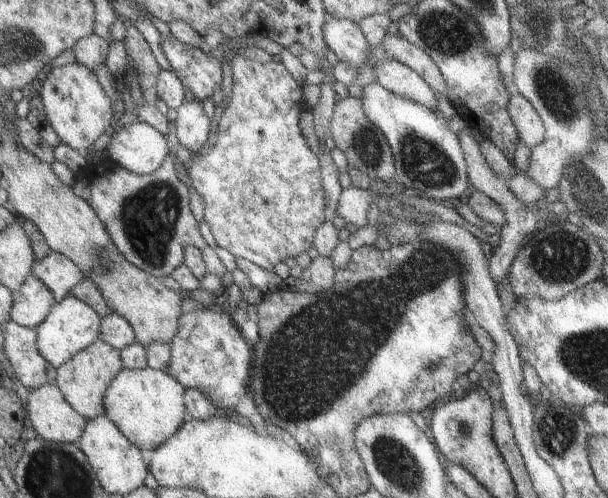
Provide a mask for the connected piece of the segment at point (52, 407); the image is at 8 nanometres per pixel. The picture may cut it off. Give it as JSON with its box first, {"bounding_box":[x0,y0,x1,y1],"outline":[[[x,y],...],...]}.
{"bounding_box":[26,383,87,443],"outline":[[[53,383],[31,389],[26,398],[26,412],[38,438],[57,443],[76,443],[87,419],[80,416]]]}

